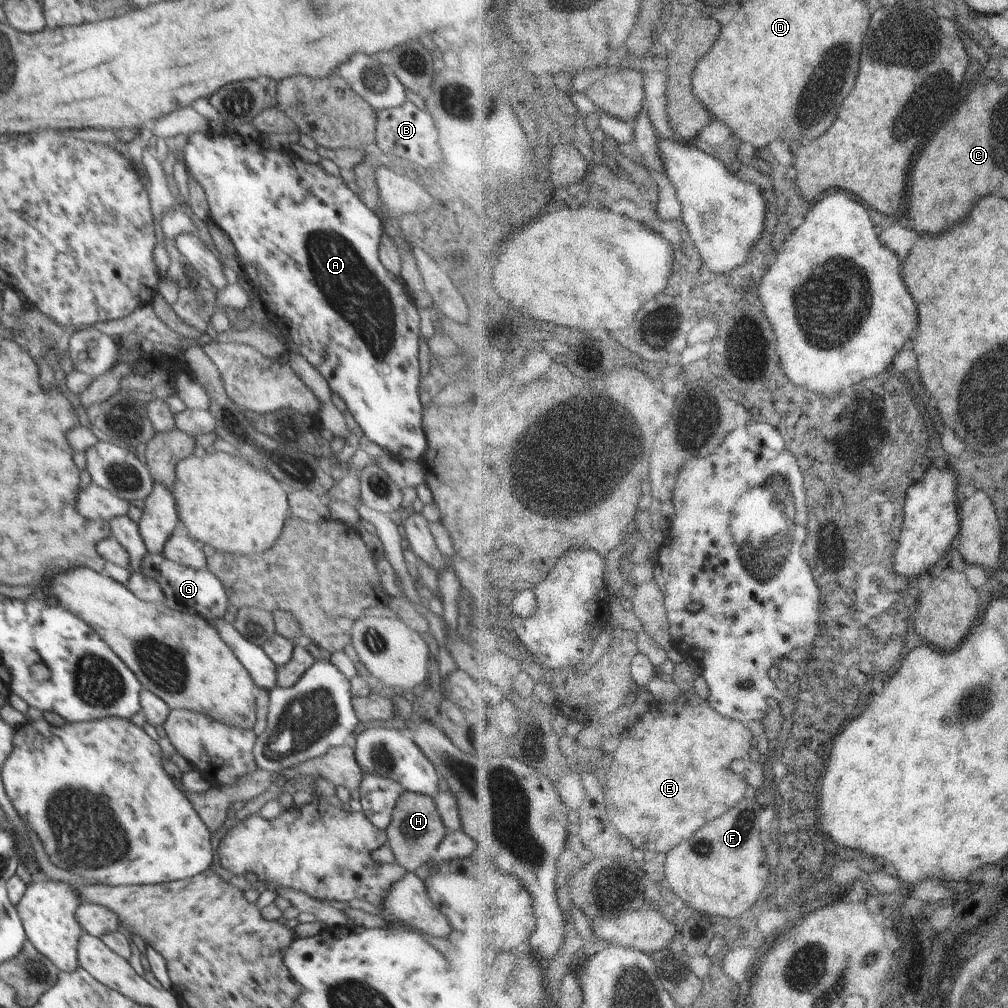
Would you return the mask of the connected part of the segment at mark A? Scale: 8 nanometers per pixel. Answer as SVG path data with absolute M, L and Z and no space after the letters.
M195 132L187 136L188 142L183 150L183 162L185 162L187 171L202 186L210 208L210 217L228 234L234 244L236 254L238 254L236 260L257 289L259 297L267 307L268 315L296 345L302 358L306 358L324 376L331 392L340 398L343 407L347 407L352 412L352 416L368 439L376 442L384 451L394 456L398 455L411 461L420 460L427 450L427 436L423 427L424 407L418 397L420 387L424 384L420 378L418 360L421 318L416 305L412 298L409 298L407 289L404 287L406 282L388 272L380 262L378 247L384 231L379 216L360 200L358 194L348 187L347 182L341 176L328 174L320 164L303 160L290 149L265 148L250 138L242 138L238 134L229 132L220 135L207 133Z

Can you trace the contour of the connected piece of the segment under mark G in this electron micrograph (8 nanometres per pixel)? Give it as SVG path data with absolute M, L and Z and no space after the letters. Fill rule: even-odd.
M168 558L157 560L160 576L157 581L164 591L164 604L168 608L183 610L204 617L207 621L220 620L230 604L227 591L224 590L221 580L206 569L194 569L176 564Z

